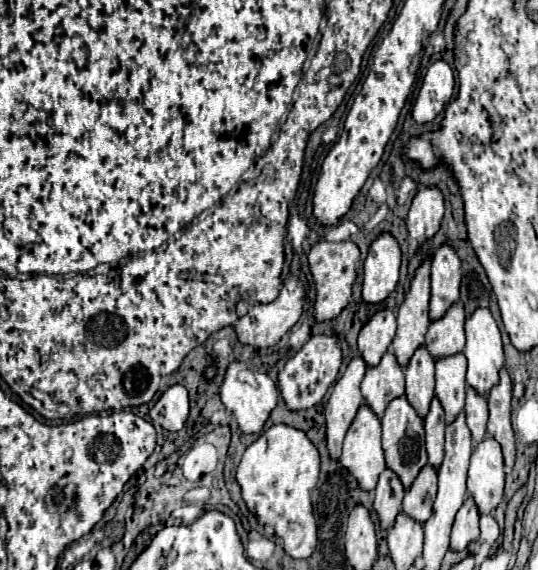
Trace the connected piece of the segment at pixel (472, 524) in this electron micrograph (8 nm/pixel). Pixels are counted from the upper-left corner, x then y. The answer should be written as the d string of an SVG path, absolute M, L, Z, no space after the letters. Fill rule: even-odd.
M472 496L466 498L462 508L456 514L454 526L452 526L452 550L466 550L472 540L480 536L480 512L476 510L476 502L472 502Z

